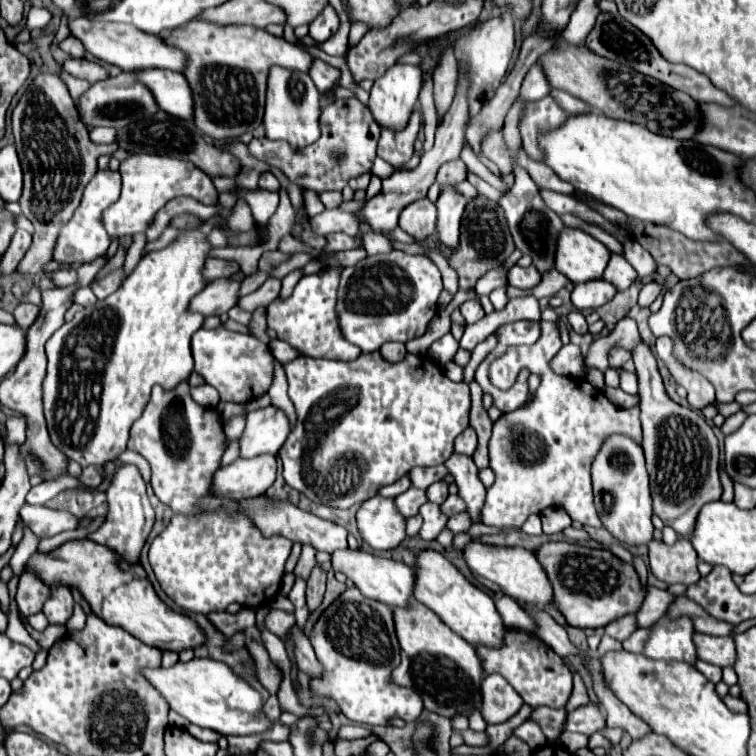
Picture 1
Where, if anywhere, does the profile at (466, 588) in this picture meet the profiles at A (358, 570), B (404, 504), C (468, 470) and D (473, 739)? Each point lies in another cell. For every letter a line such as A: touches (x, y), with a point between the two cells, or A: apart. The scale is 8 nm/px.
A: touches (414, 582)
B: apart
C: apart
D: apart

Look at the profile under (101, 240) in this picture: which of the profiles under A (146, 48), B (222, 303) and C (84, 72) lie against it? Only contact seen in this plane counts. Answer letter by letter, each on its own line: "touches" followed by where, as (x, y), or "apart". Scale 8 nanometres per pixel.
A: apart
B: apart
C: apart

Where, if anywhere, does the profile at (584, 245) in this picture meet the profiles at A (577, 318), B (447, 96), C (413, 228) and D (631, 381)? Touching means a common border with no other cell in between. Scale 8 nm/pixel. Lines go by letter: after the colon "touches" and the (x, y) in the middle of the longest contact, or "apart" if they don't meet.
A: apart
B: apart
C: apart
D: apart

